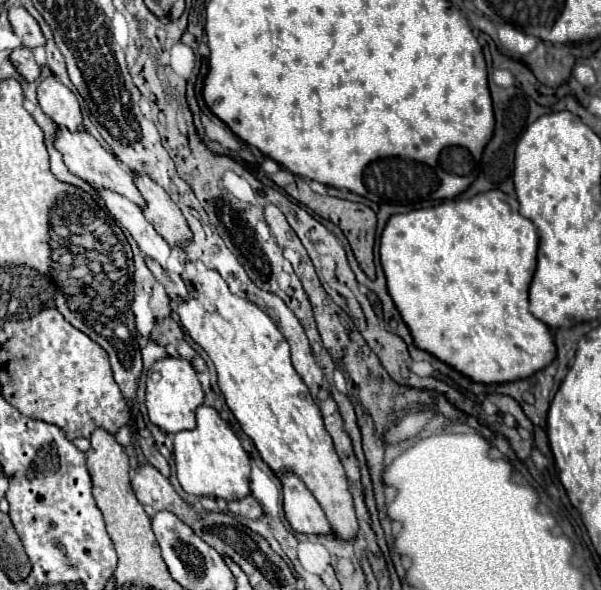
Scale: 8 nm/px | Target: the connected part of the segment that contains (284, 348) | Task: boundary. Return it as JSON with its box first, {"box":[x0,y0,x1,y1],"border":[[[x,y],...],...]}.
{"box":[171,261,357,539],"border":[[[185,261],[185,271],[187,297],[171,297],[171,311],[179,315],[181,327],[213,361],[219,389],[241,429],[253,439],[261,459],[275,473],[293,471],[307,485],[341,539],[355,537],[357,519],[343,465],[307,385],[291,365],[289,343],[255,303],[231,295],[215,269]]]}

